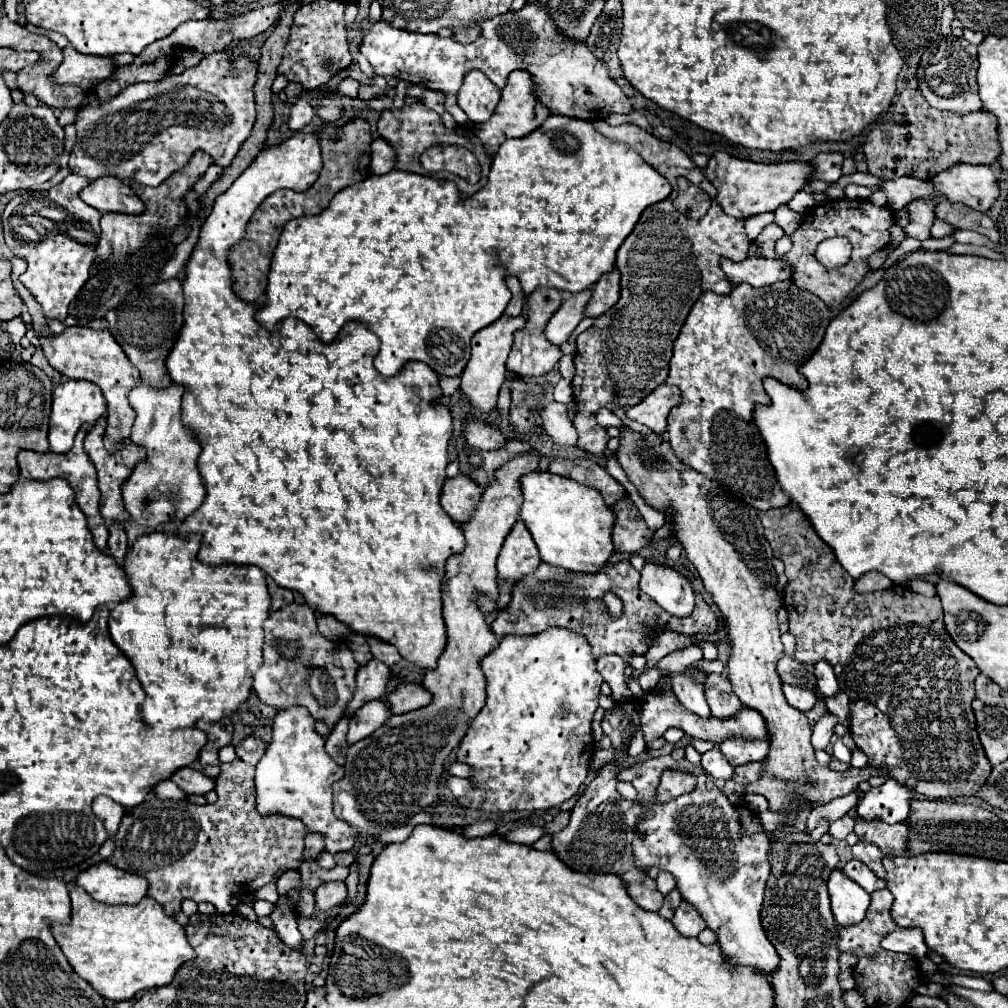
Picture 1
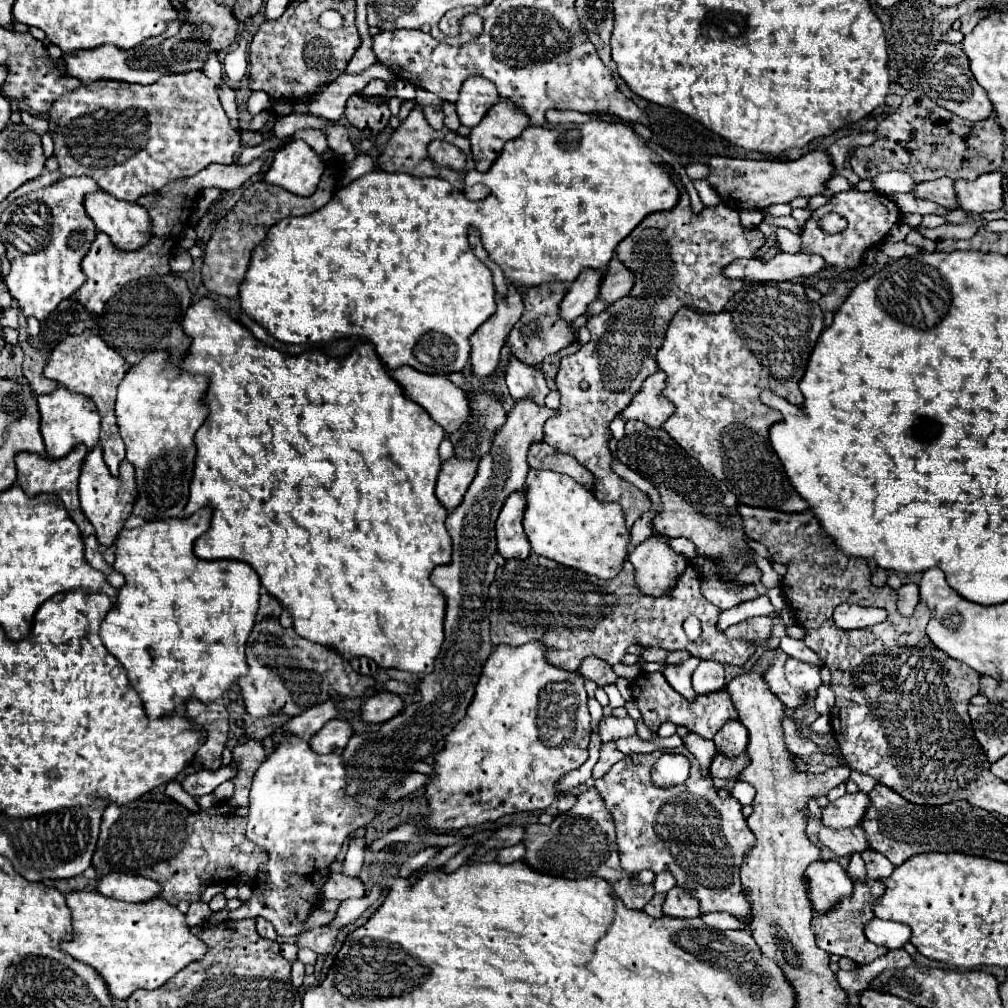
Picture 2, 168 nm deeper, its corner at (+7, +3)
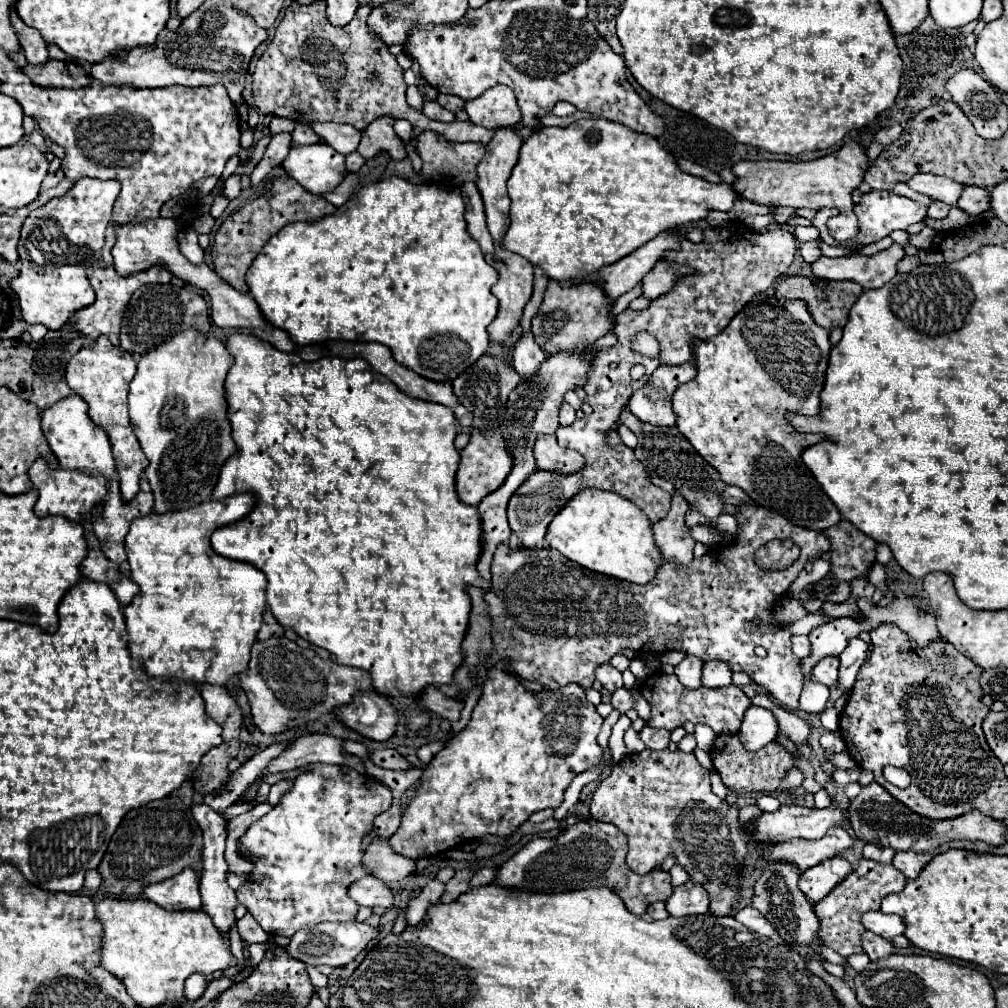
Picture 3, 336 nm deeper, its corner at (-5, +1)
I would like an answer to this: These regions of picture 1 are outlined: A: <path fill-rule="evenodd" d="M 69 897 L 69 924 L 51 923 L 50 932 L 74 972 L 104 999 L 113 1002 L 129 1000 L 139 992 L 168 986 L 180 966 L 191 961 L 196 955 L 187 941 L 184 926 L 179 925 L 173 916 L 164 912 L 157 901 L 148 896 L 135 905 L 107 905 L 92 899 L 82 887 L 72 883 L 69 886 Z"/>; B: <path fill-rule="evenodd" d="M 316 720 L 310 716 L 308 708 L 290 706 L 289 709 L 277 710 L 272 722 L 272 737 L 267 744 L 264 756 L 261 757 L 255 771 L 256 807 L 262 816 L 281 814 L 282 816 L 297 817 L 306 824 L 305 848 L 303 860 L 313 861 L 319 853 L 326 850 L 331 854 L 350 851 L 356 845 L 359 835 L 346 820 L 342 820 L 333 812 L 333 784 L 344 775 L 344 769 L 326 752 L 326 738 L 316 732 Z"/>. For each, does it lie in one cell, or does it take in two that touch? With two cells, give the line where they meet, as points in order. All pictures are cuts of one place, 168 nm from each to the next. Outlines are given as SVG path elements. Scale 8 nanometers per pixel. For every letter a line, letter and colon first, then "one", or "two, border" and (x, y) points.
A: one
B: two, border (307, 832), (317, 832), (324, 840), (325, 849)

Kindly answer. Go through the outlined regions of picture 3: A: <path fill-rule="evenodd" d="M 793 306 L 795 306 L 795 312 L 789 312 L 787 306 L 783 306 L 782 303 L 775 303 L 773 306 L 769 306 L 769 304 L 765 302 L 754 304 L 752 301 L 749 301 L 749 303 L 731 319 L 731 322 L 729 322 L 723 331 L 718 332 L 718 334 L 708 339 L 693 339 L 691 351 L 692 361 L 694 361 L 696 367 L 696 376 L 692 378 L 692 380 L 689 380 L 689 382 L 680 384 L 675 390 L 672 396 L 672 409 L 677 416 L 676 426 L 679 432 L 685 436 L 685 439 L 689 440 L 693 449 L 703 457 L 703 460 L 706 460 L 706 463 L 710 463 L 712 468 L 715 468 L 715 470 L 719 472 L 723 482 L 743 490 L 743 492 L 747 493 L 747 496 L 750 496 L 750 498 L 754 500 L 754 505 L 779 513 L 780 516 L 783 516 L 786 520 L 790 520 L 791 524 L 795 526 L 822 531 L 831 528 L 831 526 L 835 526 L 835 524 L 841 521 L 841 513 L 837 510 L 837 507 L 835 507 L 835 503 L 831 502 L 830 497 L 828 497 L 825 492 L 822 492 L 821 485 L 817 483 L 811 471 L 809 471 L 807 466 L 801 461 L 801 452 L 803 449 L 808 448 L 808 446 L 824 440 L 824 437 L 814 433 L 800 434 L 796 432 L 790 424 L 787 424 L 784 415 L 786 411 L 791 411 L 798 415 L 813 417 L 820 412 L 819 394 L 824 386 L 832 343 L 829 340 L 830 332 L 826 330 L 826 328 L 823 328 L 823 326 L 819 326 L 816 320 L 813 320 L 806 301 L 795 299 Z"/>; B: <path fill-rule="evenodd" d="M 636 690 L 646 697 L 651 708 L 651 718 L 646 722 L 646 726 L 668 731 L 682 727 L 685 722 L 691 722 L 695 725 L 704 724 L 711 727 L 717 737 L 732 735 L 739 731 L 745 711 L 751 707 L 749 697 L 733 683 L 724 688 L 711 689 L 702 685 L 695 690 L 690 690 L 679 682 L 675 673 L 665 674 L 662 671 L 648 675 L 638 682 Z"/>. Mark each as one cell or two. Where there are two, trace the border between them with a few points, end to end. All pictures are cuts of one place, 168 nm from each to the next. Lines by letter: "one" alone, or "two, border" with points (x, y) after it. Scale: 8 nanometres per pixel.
A: one
B: one

